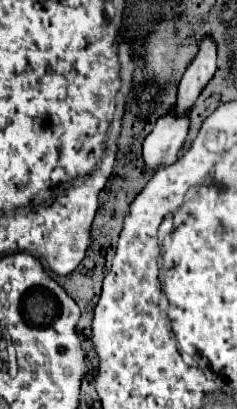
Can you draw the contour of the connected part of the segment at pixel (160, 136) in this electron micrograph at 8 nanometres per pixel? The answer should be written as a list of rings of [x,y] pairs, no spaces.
[[[188,114],[162,116],[154,130],[144,140],[144,168],[146,172],[154,174],[160,168],[166,168],[178,160],[178,152],[186,140],[188,132]]]

